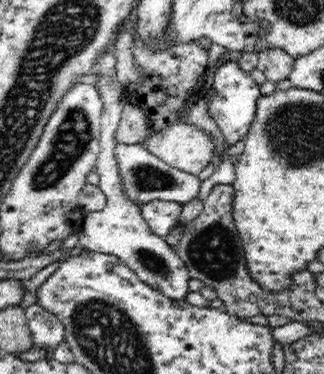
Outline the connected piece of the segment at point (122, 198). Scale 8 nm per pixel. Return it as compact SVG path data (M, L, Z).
M109 50L97 61L93 70L100 73L97 91L103 98L103 111L100 133L100 153L95 172L100 177L99 188L105 194L106 205L102 210L81 212L79 221L80 230L77 233L78 243L85 250L97 253L109 253L119 257L127 267L131 268L141 281L158 289L163 296L175 302L185 300L189 291L189 272L187 266L179 259L174 248L171 248L165 239L155 235L149 224L144 220L140 206L131 201L124 192L122 177L117 162L116 131L120 124L122 109L125 104L125 92L120 87L116 77L116 57L113 50Z

